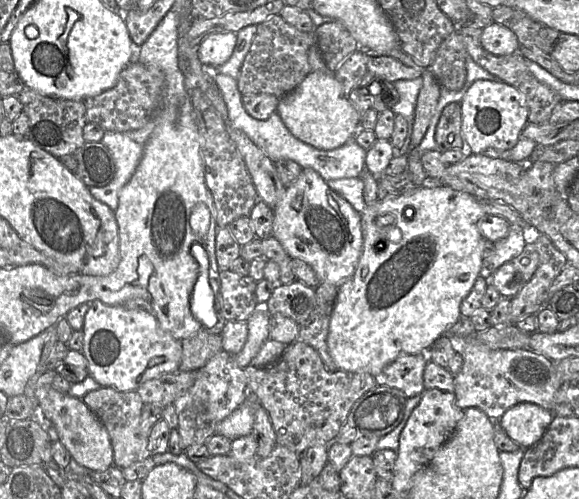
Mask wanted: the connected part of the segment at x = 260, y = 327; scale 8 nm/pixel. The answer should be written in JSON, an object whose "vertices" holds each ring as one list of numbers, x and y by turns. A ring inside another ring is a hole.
{"vertices":[[258,306,247,319,247,340,242,350,233,355,235,362,241,368,246,368,251,364,263,343,269,338,269,318,270,315,263,306]]}

